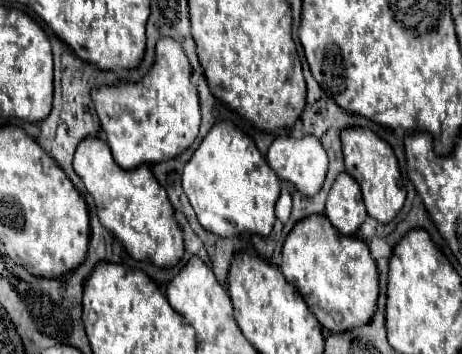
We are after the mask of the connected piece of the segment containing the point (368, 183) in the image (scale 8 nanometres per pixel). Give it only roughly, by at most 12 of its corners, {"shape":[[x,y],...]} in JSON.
{"shape":[[345,129],[345,169],[369,217],[391,223],[407,195],[393,149]]}

